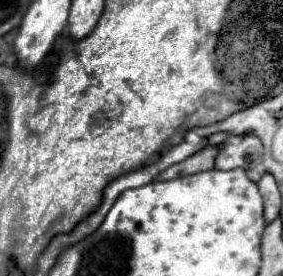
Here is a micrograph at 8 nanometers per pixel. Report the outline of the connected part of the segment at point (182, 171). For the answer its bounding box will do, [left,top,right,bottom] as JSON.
[156,148,218,180]

